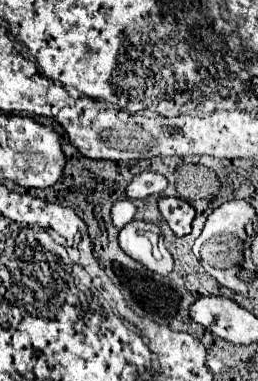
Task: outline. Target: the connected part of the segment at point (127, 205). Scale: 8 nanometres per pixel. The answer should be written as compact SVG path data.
M122 199L122 201L116 201L114 207L112 207L112 223L122 229L126 223L130 223L136 215L136 207L130 199Z

